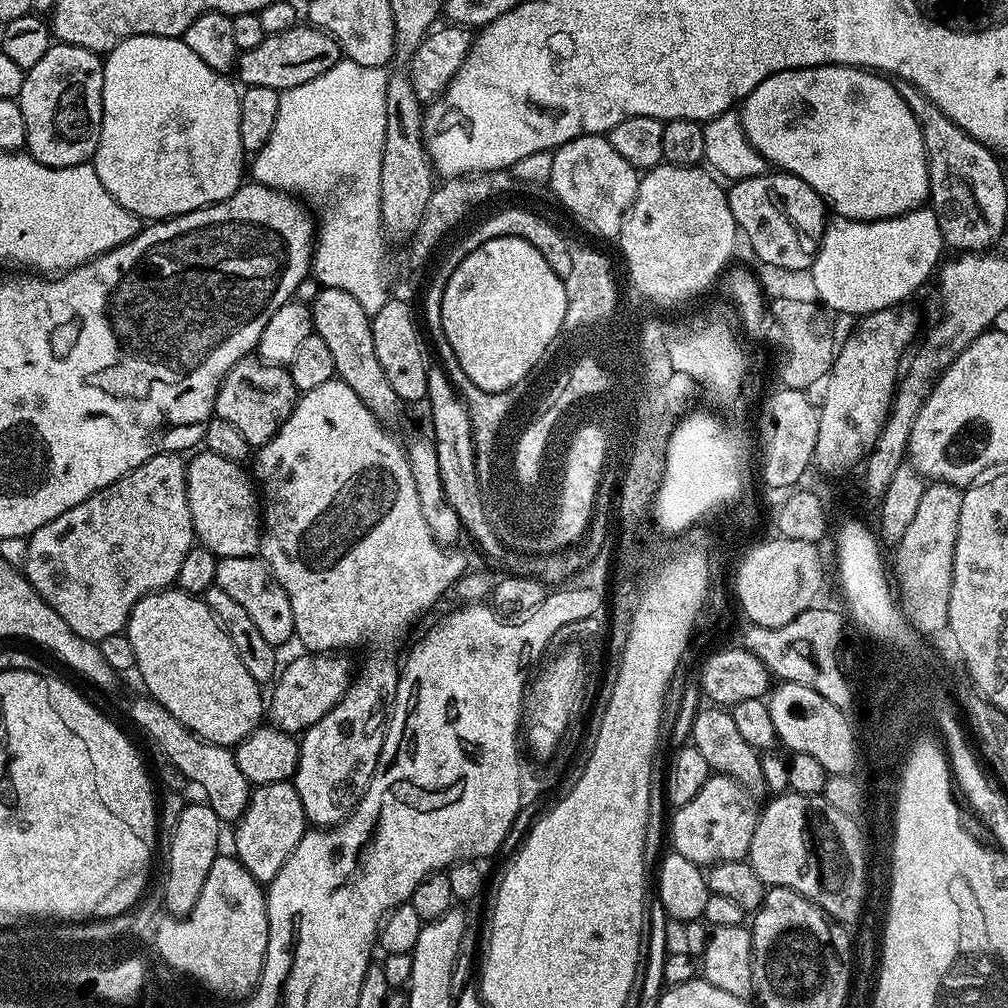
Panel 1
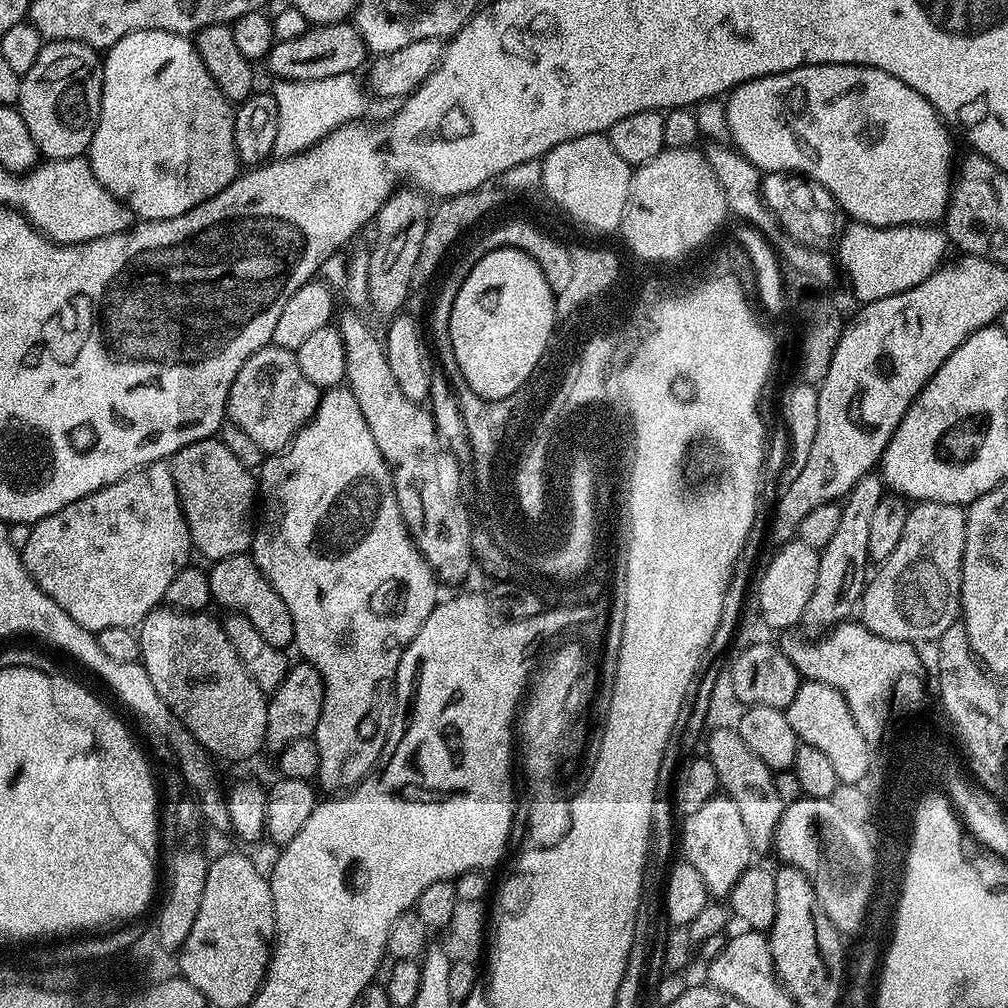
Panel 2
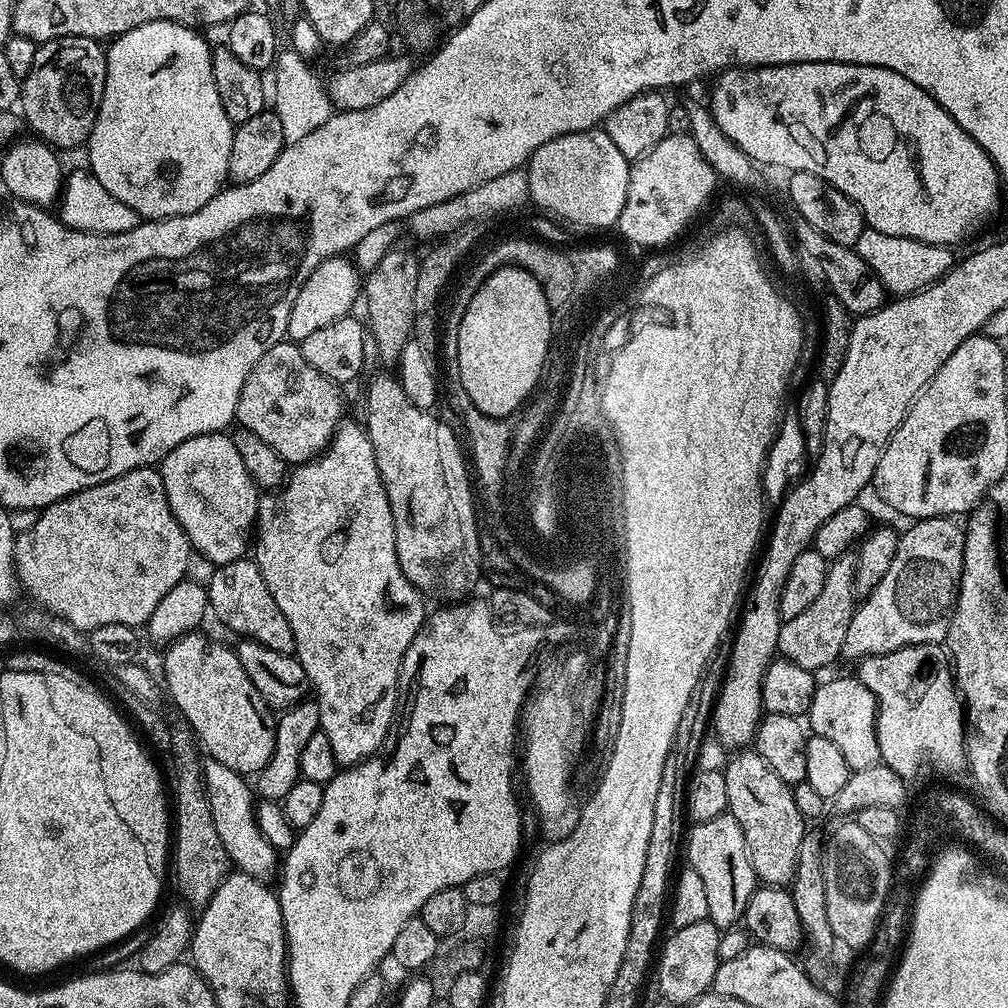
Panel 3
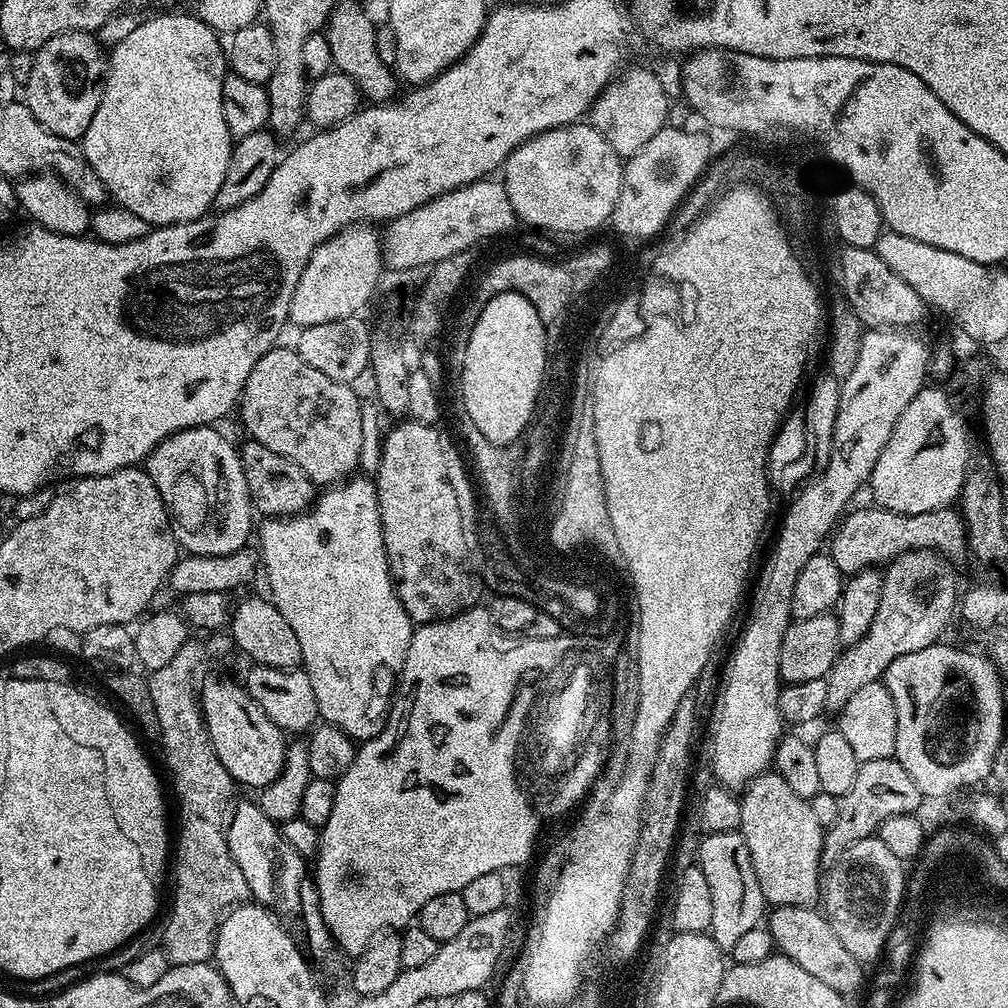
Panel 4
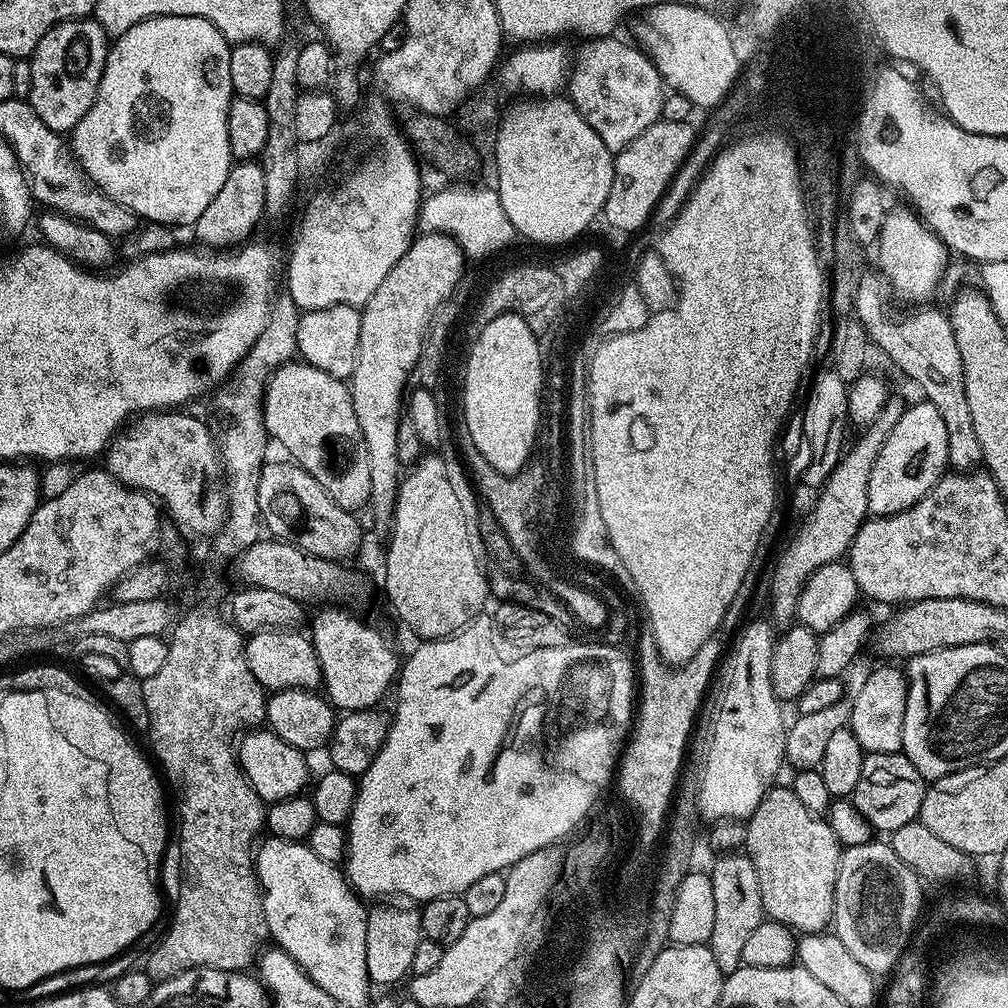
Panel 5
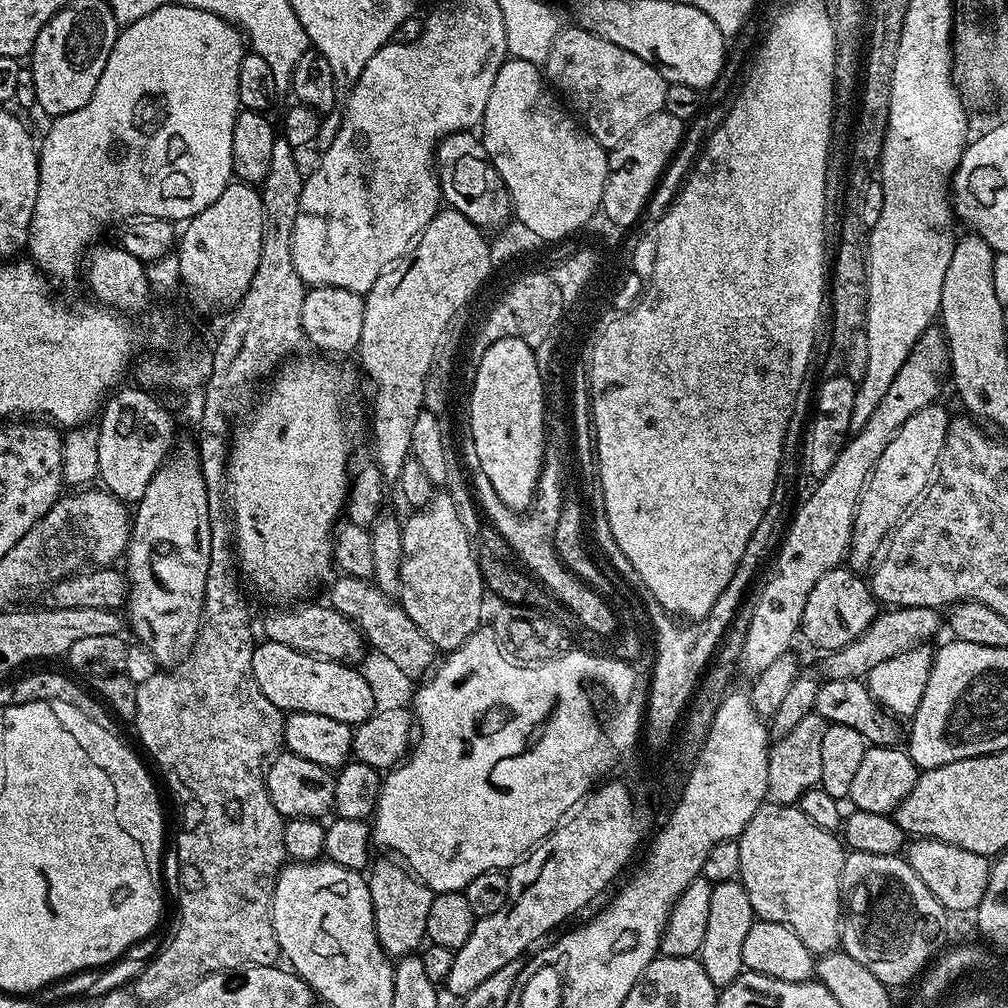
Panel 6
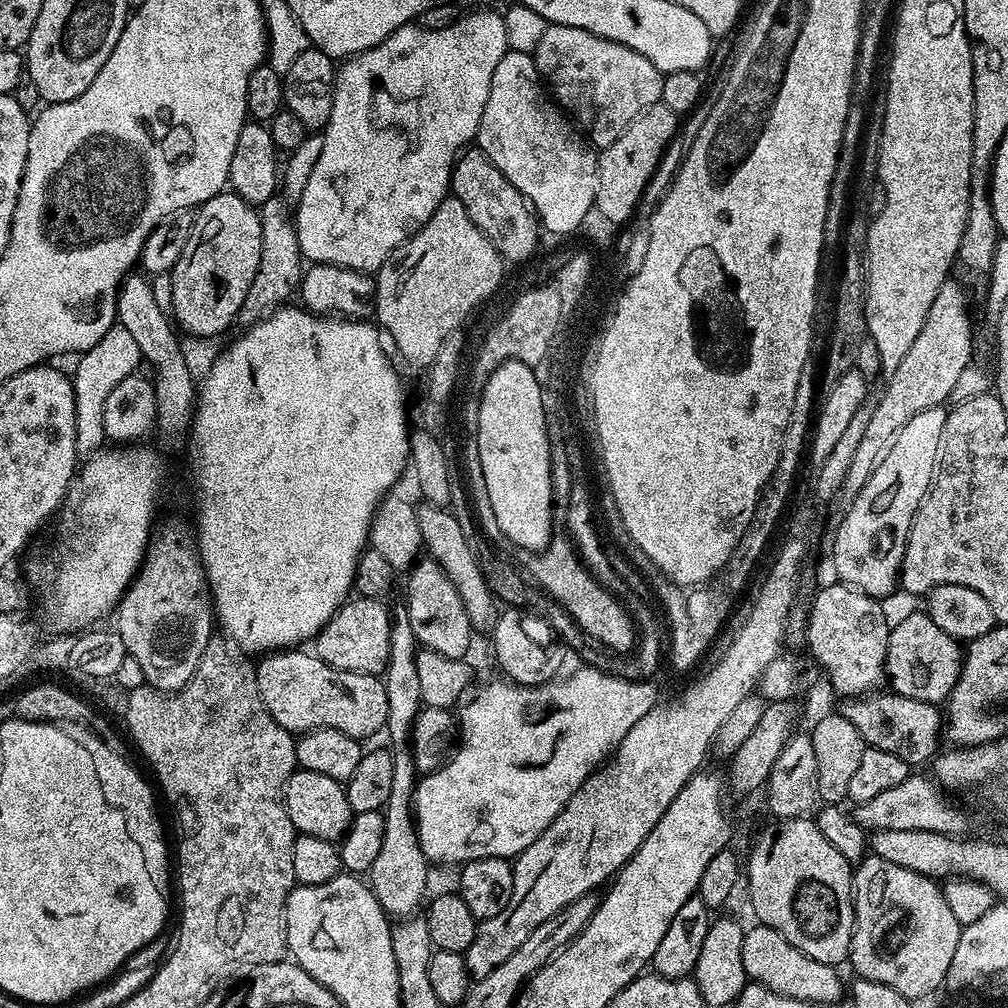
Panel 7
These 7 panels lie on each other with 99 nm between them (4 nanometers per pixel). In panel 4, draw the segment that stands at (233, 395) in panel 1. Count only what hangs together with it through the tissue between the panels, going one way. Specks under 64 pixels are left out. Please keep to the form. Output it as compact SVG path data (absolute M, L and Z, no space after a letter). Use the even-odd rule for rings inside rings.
M274 346L269 352L262 354L262 358L258 358L254 370L250 370L250 378L246 378L244 391L240 393L238 412L244 415L247 435L262 442L262 446L270 446L270 450L302 466L313 484L335 486L349 479L359 469L356 467L364 452L364 412L360 409L355 387L352 384L334 382L334 378L326 378L322 370L314 370L310 362L302 362L295 347L280 347Z

